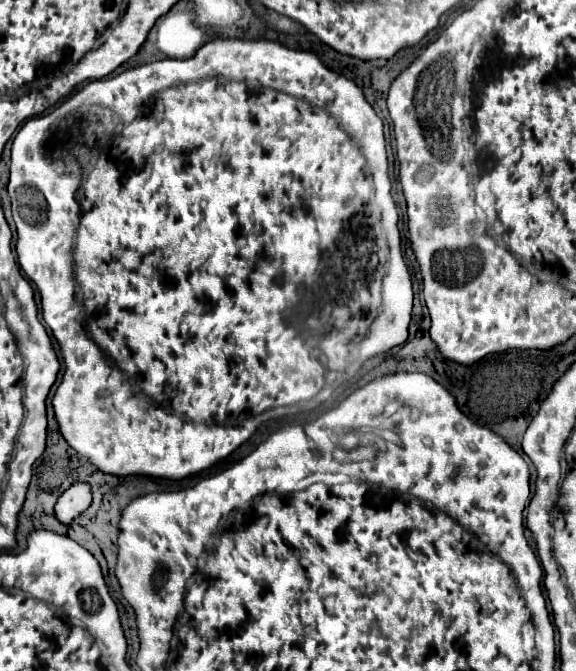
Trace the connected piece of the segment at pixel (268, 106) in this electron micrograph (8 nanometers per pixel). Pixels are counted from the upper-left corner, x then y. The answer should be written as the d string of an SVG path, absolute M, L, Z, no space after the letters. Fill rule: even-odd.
M228 38L228 40L214 40L214 42L208 42L208 44L204 44L204 46L202 46L202 48L200 48L200 50L198 50L198 52L196 52L196 54L194 54L194 56L192 56L192 58L184 58L184 60L174 60L174 58L166 58L166 60L158 60L158 62L152 62L152 63L149 63L149 64L144 64L144 66L138 66L138 68L132 68L132 70L126 70L126 72L122 72L122 74L118 74L118 76L112 76L112 78L106 78L106 80L94 80L94 82L88 82L88 84L86 84L86 86L82 86L82 88L80 88L80 90L78 90L78 92L76 92L76 94L72 94L72 96L70 96L70 98L66 98L66 100L64 100L64 102L62 102L62 104L60 104L60 106L56 106L56 108L54 108L54 110L52 110L52 112L48 112L48 114L42 114L42 116L34 116L34 118L30 118L30 120L28 120L28 122L26 122L26 124L24 124L24 126L22 126L22 128L20 128L20 132L18 132L18 134L16 134L16 138L14 138L14 144L12 144L12 166L10 166L10 177L9 177L9 183L8 183L8 194L9 194L9 196L10 196L10 199L11 199L11 210L12 210L12 216L14 216L14 222L16 222L16 230L18 230L18 244L16 244L16 252L18 252L18 264L20 264L20 268L22 268L22 272L24 272L24 274L26 274L26 276L28 276L28 280L30 280L30 282L34 282L34 284L36 284L36 288L38 288L38 292L40 292L40 296L42 296L42 318L44 318L44 322L46 322L46 326L48 326L48 328L50 328L50 332L52 332L52 336L54 336L54 338L56 338L56 342L58 342L58 346L60 346L60 354L62 354L62 360L64 360L64 376L62 376L62 382L60 382L60 386L58 386L58 388L56 388L56 394L54 394L54 398L52 398L52 406L54 406L54 412L56 412L56 418L58 418L58 424L60 424L60 428L62 428L62 436L64 436L64 438L66 438L66 442L68 442L68 444L70 444L70 446L72 446L72 448L74 448L74 450L76 450L76 452L78 452L78 454L82 454L82 456L86 456L86 458L88 458L88 460L90 460L90 462L92 462L92 464L94 464L94 466L98 466L98 468L100 468L100 470L102 470L102 472L106 472L106 474L116 474L116 476L152 476L152 478L168 478L168 480L182 480L182 478L186 478L186 476L190 476L190 474L198 474L198 472L202 472L202 470L206 470L206 468L210 468L210 466L214 466L214 464L216 464L216 462L218 462L218 460L222 460L222 458L226 458L226 456L228 456L228 454L230 454L230 452L234 452L234 450L236 450L236 448L238 448L238 446L240 446L240 444L244 444L244 442L246 442L246 440L248 440L248 438L250 438L250 436L252 436L252 434L254 434L254 430L256 430L256 428L258 428L258 426L260 426L260 424L262 424L262 422L264 422L264 418L277 418L277 417L284 417L284 416L288 416L288 415L294 415L294 414L295 414L295 413L296 413L296 412L297 412L297 411L298 411L298 412L309 412L309 411L312 411L312 410L314 410L314 409L316 409L316 408L317 408L317 407L319 407L319 406L320 406L320 405L321 405L321 404L323 404L323 403L325 403L325 402L326 402L326 401L329 401L329 400L333 400L333 399L334 399L334 398L335 398L335 399L337 399L337 397L335 397L335 396L338 396L338 399L337 399L337 400L340 400L340 399L341 399L341 398L342 398L342 397L343 397L343 396L344 396L344 395L345 395L345 391L346 391L346 387L347 387L347 386L346 386L346 385L348 385L348 383L347 383L347 381L345 381L345 379L346 379L346 376L352 376L352 375L353 375L353 376L354 376L354 378L355 378L355 377L356 377L356 376L357 376L357 375L358 375L358 372L359 372L359 371L360 371L360 370L361 370L361 368L362 368L362 366L363 366L363 364L364 364L364 363L365 363L365 362L366 362L366 361L368 361L368 360L369 360L369 359L371 359L371 358L373 358L373 357L374 357L374 356L376 356L376 355L380 355L380 354L384 354L384 353L387 353L387 352L388 352L388 350L390 350L390 348L394 348L394 346L400 346L400 344L404 344L404 342L406 342L406 336L404 336L404 334L408 334L408 324L410 324L410 322L411 322L411 319L412 319L412 300L410 300L410 296L412 296L412 282L410 282L410 272L408 272L408 264L406 264L406 262L404 262L404 258L402 258L402 250L400 250L400 246L402 246L402 238L401 238L401 235L400 235L400 234L398 234L398 228L396 228L396 222L398 222L398 214L396 214L396 206L394 206L394 200L392 200L392 196L390 196L390 191L391 191L391 189L392 189L392 185L391 185L391 184L392 184L392 183L391 183L391 180L390 180L390 174L389 174L389 161L388 161L388 156L387 156L387 152L386 152L386 141L385 141L385 137L384 137L384 126L383 126L383 122L382 122L382 120L380 120L380 118L378 118L378 116L376 116L376 112L374 112L374 110L372 110L372 106L370 106L370 104L368 104L368 102L366 102L366 100L364 100L364 94L362 94L362 90L360 90L360 88L358 88L358 86L356 86L356 84L354 84L354 82L352 82L352 80L348 80L348 78L344 78L344 76L342 76L342 74L336 74L336 72L332 72L332 70L328 70L328 68L326 68L326 66L324 66L324 64L322 64L322 62L320 62L320 60L318 60L318 58L316 58L316 56L314 56L314 54L312 54L312 52L298 52L298 50L290 50L290 48L286 48L286 46L282 46L282 44L278 44L278 42L270 42L270 40L232 40L232 38ZM116 126L124 126L124 128L123 128L123 130L122 130L122 132L120 132L120 136L118 136L118 137L116 137L116 138L114 138L114 140L112 140L112 134L118 134L118 130L116 130ZM108 140L112 140L112 144L110 144L110 148L108 148L108 150L106 150L106 152L104 152L104 154L102 154L102 156L100 156L100 158L98 158L98 162L96 162L96 166L94 166L94 170L92 170L92 172L90 172L90 174L88 174L88 176L86 176L86 182L84 182L84 186L82 186L82 198L84 198L84 214L82 214L82 222L80 222L80 220L81 220L81 213L79 213L79 212L80 212L80 206L79 206L79 203L78 203L78 202L76 202L76 192L78 192L78 188L80 188L80 184L82 184L82 160L92 160L92 154L98 154L98 150L100 150L100 146L104 146L104 144L108 144ZM172 144L174 144L174 146L178 146L178 150L180 150L180 152L184 152L184 156L182 156L182 154L180 154L180 156L176 156L176 158L174 158L174 160L172 160L172 156L170 156L170 154L172 154L172 150L170 150L170 146L172 146ZM75 236L76 236L76 248L74 248L74 260L76 260L76 276L74 276L74 272L72 272L72 246L74 246L74 245L73 245L73 243L74 243L74 238L75 238ZM76 278L78 278L78 290L80 290L80 292L82 292L82 296L84 296L84 300L82 300L82 306L84 306L84 308L86 308L86 310L88 310L88 314L90 314L90 316L88 316L88 320L86 320L86 324L84 324L84 326L82 326L82 322L80 322L80 304L76 304L76 298L74 298L74 292L76 292ZM310 304L314 304L314 310L310 310L310 312L308 312L308 310L306 310L306 308L308 308L308 306L310 306ZM172 396L208 396L208 400L204 400L204 402L202 402L202 400L200 400L200 402L198 402L198 404L194 404L194 402L190 402L190 404L182 404L182 408L178 408L178 406L176 406L176 404L174 404L174 398L172 398Z

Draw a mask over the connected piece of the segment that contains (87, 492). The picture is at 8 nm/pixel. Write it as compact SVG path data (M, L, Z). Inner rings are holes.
M78 482L58 498L56 518L62 524L72 524L76 516L80 516L90 508L90 502L92 502L92 486L86 482Z

